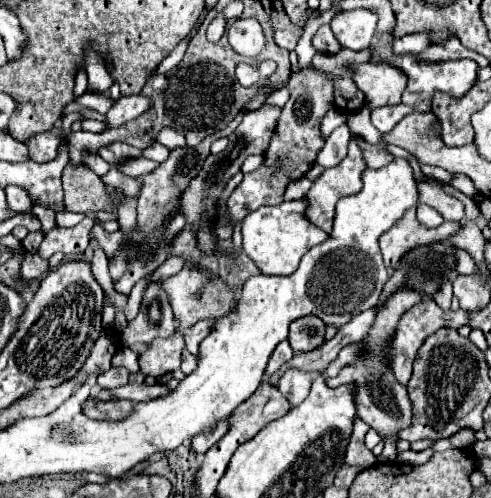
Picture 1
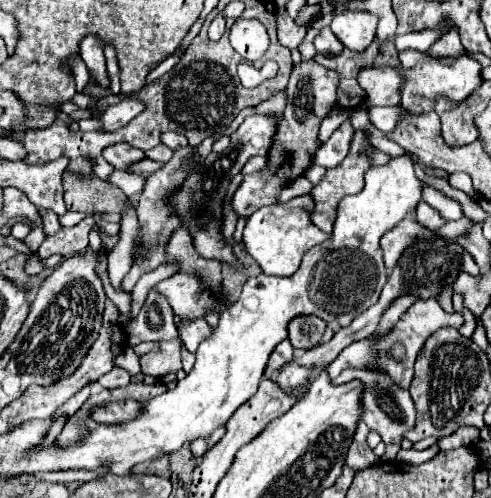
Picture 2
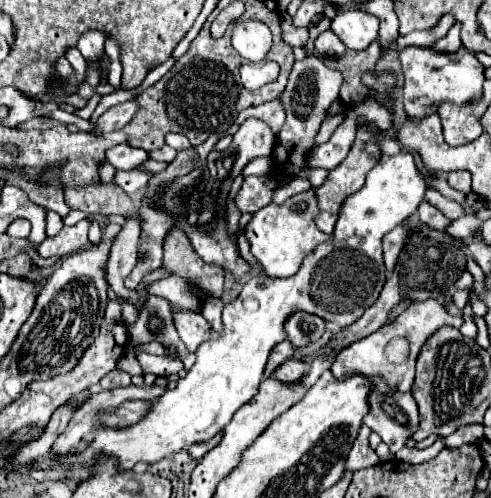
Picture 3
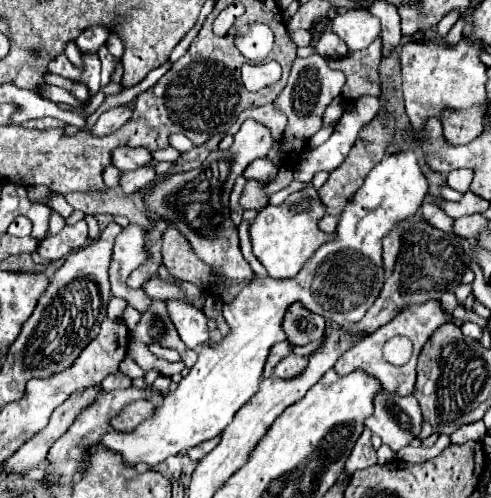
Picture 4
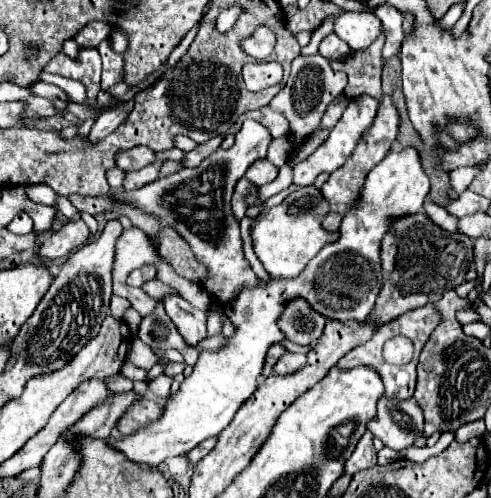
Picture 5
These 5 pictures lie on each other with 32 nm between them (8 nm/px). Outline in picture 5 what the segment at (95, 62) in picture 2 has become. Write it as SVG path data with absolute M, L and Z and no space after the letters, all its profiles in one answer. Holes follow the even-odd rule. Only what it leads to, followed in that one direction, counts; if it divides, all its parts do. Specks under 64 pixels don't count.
M95 21L86 25L74 38L80 48L94 47L110 36L113 27L106 22Z

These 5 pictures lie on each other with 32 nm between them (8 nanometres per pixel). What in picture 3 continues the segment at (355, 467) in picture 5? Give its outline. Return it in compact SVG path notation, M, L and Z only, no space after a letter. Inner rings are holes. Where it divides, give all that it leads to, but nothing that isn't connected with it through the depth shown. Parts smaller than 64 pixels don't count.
M362 424L360 432L352 444L352 450L348 454L348 460L346 460L346 468L350 468L352 472L368 468L368 466L376 466L380 462L376 452L368 446L368 436L370 436L370 428L366 424Z

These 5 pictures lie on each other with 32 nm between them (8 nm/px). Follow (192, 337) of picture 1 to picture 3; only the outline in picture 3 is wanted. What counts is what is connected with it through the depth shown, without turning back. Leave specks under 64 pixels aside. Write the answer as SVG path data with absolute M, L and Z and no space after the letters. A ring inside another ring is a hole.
M172 308L172 314L180 340L190 352L196 352L196 348L210 338L210 324L204 320L202 314L196 312L178 312Z

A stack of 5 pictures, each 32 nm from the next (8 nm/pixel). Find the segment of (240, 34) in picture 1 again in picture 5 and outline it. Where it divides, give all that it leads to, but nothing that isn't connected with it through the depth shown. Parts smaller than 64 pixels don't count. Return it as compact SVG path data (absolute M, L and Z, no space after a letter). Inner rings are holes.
M256 26L254 32L252 32L252 36L246 38L246 40L242 40L240 48L248 56L252 56L252 58L264 60L264 58L268 58L272 54L274 44L276 44L276 36L272 34L272 30L266 28L266 26Z

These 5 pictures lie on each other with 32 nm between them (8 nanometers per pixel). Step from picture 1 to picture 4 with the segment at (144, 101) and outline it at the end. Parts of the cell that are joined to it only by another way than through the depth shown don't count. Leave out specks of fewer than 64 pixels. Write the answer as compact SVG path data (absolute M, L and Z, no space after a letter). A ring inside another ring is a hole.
M128 102L128 104L124 104L124 106L110 108L110 110L104 112L104 114L98 118L98 122L94 124L92 136L106 136L106 134L122 128L122 126L130 120L134 108L136 108L134 102Z

